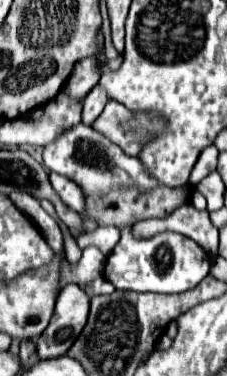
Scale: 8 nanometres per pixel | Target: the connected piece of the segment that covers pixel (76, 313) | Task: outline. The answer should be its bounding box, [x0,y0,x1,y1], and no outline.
[37,285,89,359]

